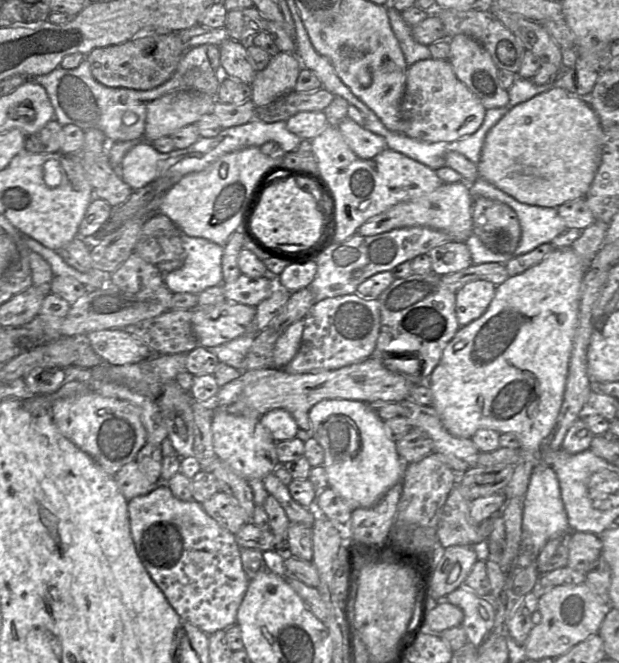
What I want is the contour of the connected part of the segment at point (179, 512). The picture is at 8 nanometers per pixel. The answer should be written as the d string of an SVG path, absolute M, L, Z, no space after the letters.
M160 482L150 493L142 496L137 496L128 501L128 515L130 521L130 530L132 539L137 551L137 554L144 565L151 579L156 583L160 590L165 595L169 604L173 607L176 613L180 616L183 622L200 628L203 632L210 635L217 630L225 630L229 626L236 624L238 608L243 600L248 587L249 578L243 570L240 548L235 539L235 534L222 528L212 517L210 517L202 507L202 504L195 501L183 501L176 498L166 483Z

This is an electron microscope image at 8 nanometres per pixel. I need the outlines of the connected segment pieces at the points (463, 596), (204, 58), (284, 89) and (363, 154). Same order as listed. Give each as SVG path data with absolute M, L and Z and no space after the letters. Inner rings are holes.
M463 584L445 599L459 607L464 614L461 626L470 644L479 646L492 631L496 609L490 596L479 596Z
M199 45L185 51L181 56L178 66L171 78L163 84L149 90L113 88L104 86L103 84L96 81L93 77L90 64L86 58L84 58L80 65L75 69L64 69L59 66L48 74L36 76L32 79L39 83L46 90L54 107L54 119L62 126L73 124L80 127L83 131L86 131L88 129L98 129L105 134L109 143L124 142L130 140L144 140L143 137L147 118L147 107L149 103L172 91L182 90L182 77L187 70L194 67L200 68L201 70L213 70L207 55L207 50L207 45ZM126 112L132 112L137 116L137 121L134 124L128 126L124 125L123 116Z
M279 52L251 83L251 100L256 107L264 107L294 90L302 63L295 53Z
M348 116L341 120L338 129L359 158L371 159L388 147L382 136L360 126Z

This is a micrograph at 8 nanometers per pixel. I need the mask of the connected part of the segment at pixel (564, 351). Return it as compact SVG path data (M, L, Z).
M570 246L555 248L539 264L521 274L509 276L496 286L487 310L479 318L459 327L428 378L431 406L453 436L472 438L479 429L491 429L500 434L512 432L518 437L521 461L515 465L514 474L503 491L507 499L525 496L543 444L560 411L578 323L581 284L587 270Z

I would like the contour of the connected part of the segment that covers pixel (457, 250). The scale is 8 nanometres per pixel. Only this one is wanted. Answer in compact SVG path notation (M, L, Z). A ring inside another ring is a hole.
M447 241L432 248L428 255L432 262L432 272L439 276L460 271L473 264L466 242Z

